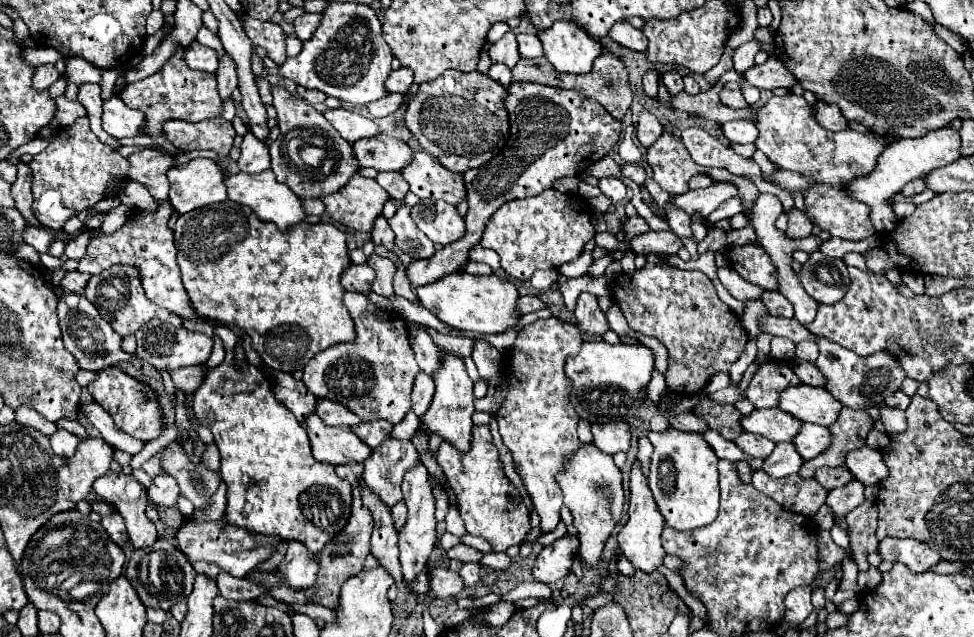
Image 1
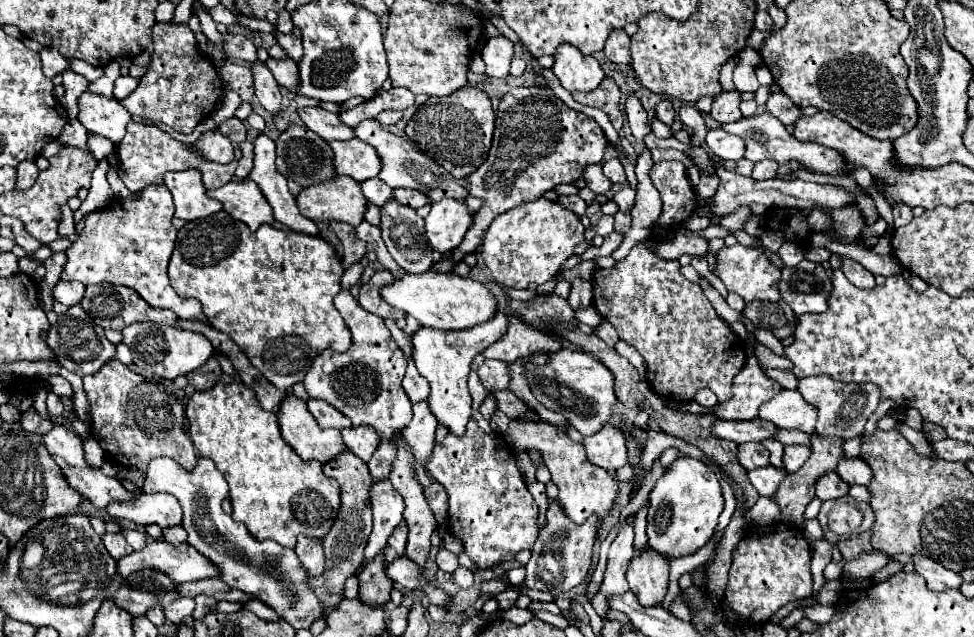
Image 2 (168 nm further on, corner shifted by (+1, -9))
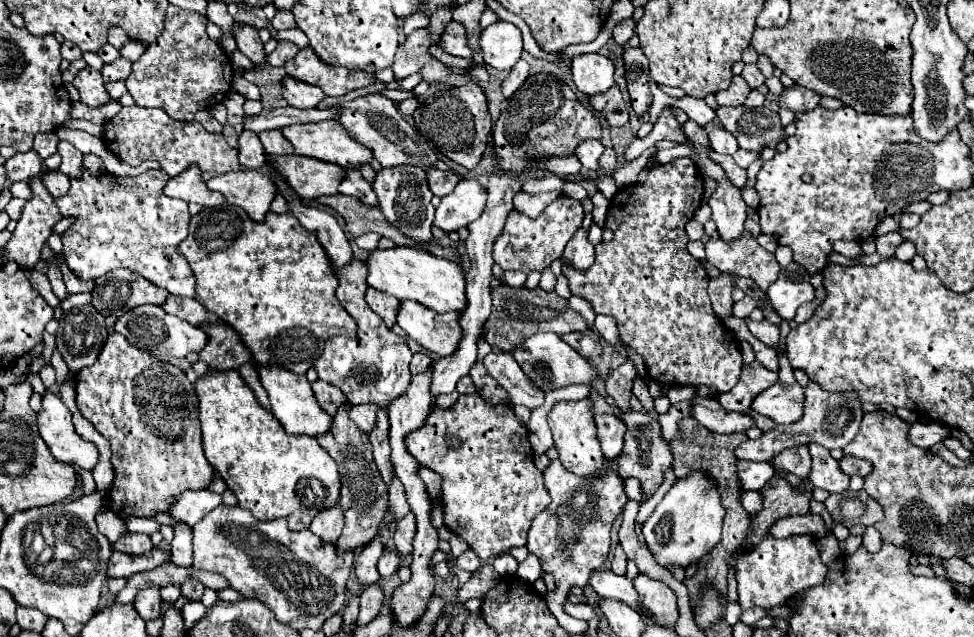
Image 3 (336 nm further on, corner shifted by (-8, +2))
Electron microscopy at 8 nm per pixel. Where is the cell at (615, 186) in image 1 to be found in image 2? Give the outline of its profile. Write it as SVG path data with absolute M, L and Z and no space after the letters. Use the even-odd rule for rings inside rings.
M593 164L585 170L585 180L587 186L595 192L595 194L609 194L611 192L611 182L607 180L607 176L603 176L601 172L601 164Z

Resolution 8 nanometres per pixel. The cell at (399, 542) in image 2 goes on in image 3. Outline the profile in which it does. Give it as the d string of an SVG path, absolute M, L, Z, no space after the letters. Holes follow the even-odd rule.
M408 513L404 519L398 521L396 525L396 533L394 533L394 543L396 549L406 555L412 553L412 539L416 535L416 517L412 513Z

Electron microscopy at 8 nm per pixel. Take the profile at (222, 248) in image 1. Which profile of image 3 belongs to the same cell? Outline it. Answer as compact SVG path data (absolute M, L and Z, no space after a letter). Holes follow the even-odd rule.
M220 205L202 209L190 221L190 233L180 243L194 277L196 297L222 321L232 325L246 347L252 351L256 363L274 363L294 373L306 373L320 357L324 341L334 335L356 337L356 321L348 317L346 309L336 299L338 279L332 271L328 255L324 253L318 237L304 229L292 213L266 213L264 223L248 219L248 215L234 205Z

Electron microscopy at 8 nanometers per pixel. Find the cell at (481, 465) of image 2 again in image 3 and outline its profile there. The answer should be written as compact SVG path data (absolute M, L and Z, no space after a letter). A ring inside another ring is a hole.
M478 393L460 395L448 409L430 409L428 421L424 421L416 433L408 433L406 445L422 467L442 477L444 523L452 533L462 537L482 561L494 559L512 547L526 545L532 519L550 505L550 495L542 483L542 473L534 465L528 427L516 419L510 405L488 405Z

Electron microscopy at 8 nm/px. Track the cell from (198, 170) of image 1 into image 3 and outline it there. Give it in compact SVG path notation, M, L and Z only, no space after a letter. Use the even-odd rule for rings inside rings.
M190 167L178 177L172 177L164 187L164 195L184 199L188 203L198 203L202 207L216 207L224 203L224 197L220 193L206 187L198 167Z

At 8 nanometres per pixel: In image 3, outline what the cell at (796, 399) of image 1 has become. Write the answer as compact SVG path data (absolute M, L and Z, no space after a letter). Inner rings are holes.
M779 346L776 350L779 353L779 381L754 397L752 409L778 425L788 425L802 417L804 389L794 379L794 371L786 353Z

